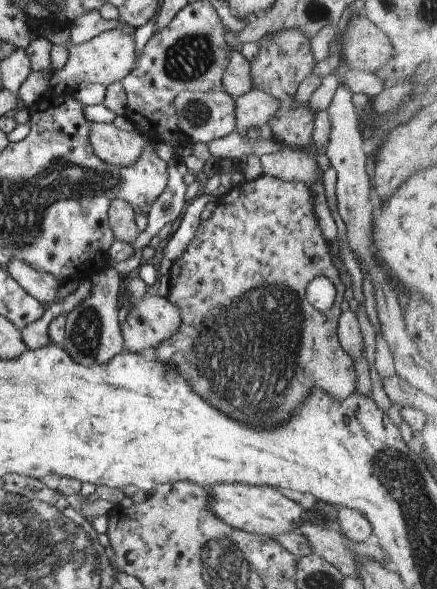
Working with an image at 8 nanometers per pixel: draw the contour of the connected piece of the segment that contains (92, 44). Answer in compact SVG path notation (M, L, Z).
M116 28L103 31L101 34L97 34L97 36L85 42L69 46L69 48L67 48L69 55L65 64L58 71L53 71L50 75L51 84L55 84L55 86L51 86L51 88L53 88L57 94L73 88L73 86L70 85L61 86L61 84L57 82L58 78L63 84L67 84L67 82L75 82L75 84L87 82L87 84L102 84L104 87L123 80L123 78L134 69L134 46L133 34L123 33Z

